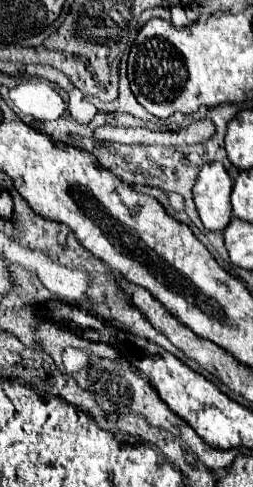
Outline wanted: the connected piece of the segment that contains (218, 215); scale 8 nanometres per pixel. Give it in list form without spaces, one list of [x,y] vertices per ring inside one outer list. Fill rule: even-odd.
[[[213,161],[213,163],[203,165],[203,169],[199,171],[199,177],[193,185],[193,201],[197,205],[199,217],[207,231],[223,231],[229,225],[229,221],[233,219],[233,209],[231,209],[231,201],[229,201],[231,187],[233,187],[233,181],[231,181],[227,169],[223,167],[223,163]]]

